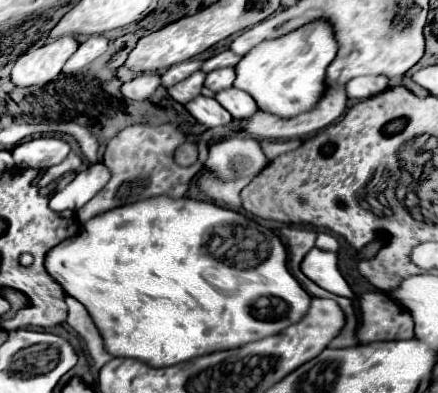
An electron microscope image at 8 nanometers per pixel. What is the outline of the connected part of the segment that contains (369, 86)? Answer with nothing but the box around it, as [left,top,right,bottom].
[347,77,387,99]

